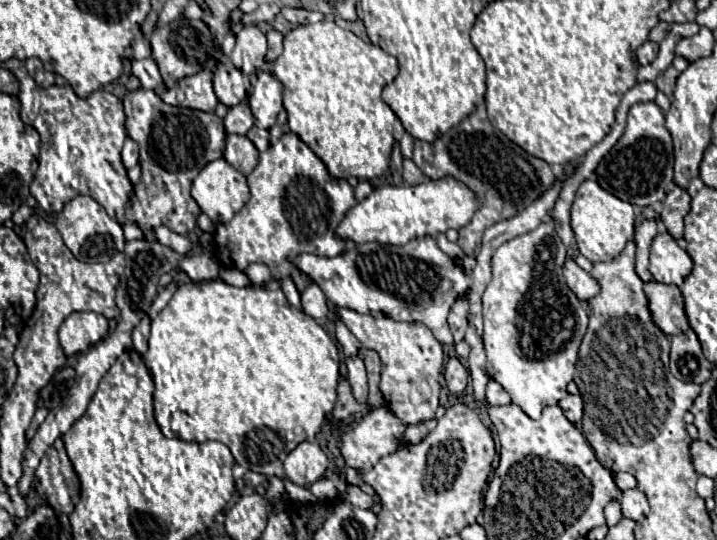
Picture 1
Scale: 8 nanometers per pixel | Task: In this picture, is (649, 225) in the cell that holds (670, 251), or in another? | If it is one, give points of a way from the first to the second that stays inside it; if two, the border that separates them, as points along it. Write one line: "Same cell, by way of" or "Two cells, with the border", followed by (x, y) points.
Two cells, with the border (653, 280), (653, 274), (649, 271), (650, 248), (653, 244), (653, 239), (660, 232)

